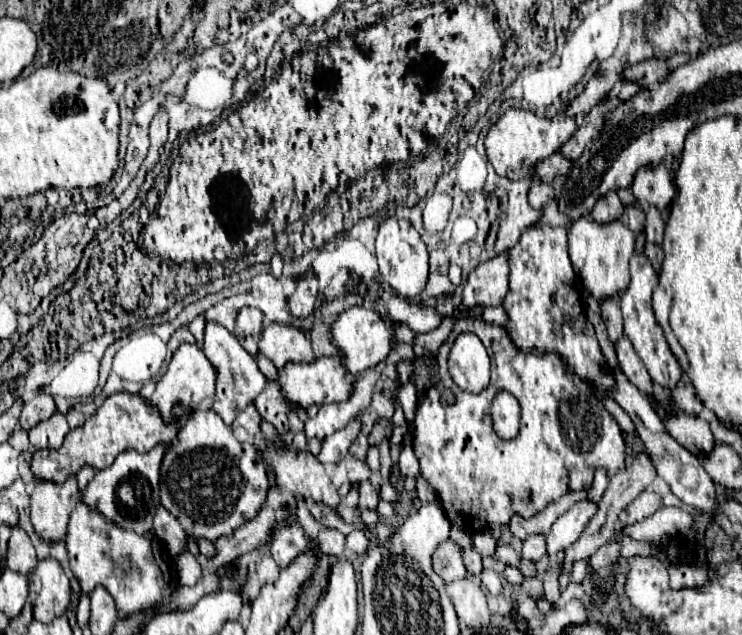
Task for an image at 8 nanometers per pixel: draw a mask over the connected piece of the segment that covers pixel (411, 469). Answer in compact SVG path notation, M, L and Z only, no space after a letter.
M404 446L402 454L400 454L398 466L400 466L402 476L418 476L420 468L418 468L418 460L416 460L416 456L414 456L412 446Z

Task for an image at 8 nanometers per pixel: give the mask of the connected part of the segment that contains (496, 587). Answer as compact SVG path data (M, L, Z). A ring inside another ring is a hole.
M484 568L480 574L480 579L492 595L500 595L502 593L502 578L498 574L494 574L493 570Z

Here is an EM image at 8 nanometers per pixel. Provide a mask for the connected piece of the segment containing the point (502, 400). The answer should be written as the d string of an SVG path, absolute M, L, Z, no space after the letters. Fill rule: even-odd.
M499 392L496 400L492 402L492 422L494 430L500 438L510 440L519 434L520 405L516 404L514 397L508 392Z

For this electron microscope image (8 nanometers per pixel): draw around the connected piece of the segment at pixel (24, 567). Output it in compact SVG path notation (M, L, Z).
M14 526L12 536L8 540L8 558L6 558L8 568L28 576L30 572L34 572L36 562L38 558L36 558L36 552L32 548L28 534L20 526Z

